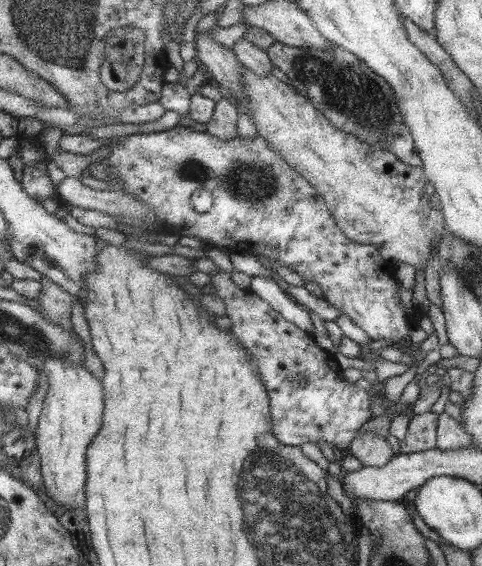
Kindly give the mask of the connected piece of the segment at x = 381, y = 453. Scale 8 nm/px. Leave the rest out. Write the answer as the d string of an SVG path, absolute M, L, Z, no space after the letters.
M372 432L358 434L350 441L346 453L354 456L363 466L380 467L392 459L392 450L382 438Z

